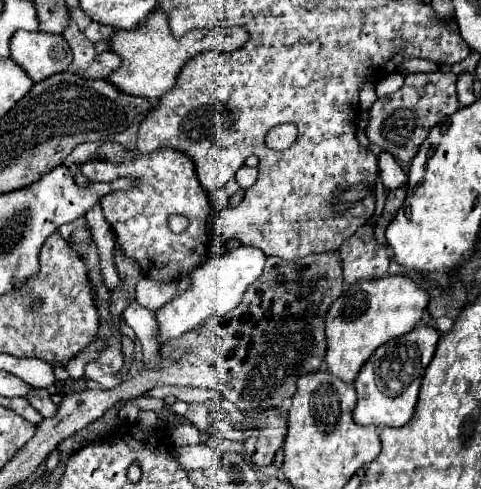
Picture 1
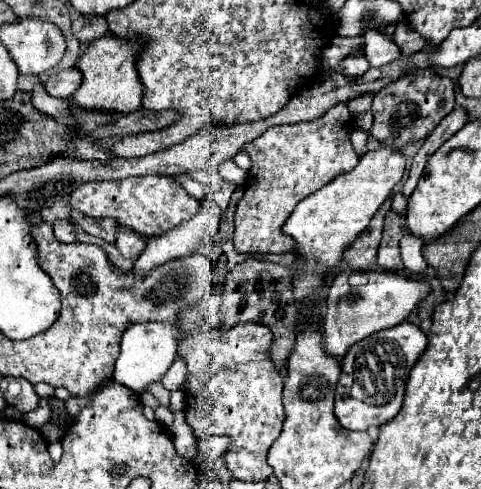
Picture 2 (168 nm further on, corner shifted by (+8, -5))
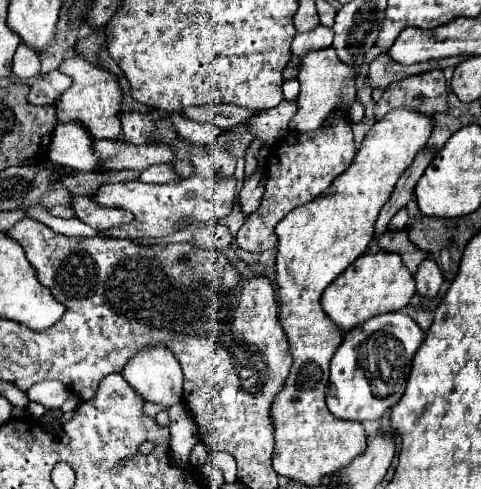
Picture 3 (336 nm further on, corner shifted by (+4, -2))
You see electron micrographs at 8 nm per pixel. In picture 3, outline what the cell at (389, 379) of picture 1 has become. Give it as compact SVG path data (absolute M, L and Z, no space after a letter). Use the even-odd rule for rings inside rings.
M404 312L378 314L344 334L342 344L330 360L330 382L326 404L344 420L380 420L404 394L412 358L424 340L424 332Z

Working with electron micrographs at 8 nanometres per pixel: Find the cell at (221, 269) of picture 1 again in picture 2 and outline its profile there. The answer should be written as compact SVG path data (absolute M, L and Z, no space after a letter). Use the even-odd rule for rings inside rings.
M144 321L144 323L130 325L124 331L122 341L120 341L120 355L116 359L114 379L120 385L124 385L136 393L142 393L150 383L160 381L166 375L172 361L176 359L178 341L180 341L180 329L176 323Z

